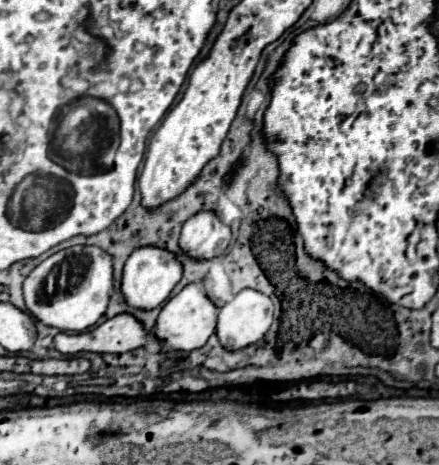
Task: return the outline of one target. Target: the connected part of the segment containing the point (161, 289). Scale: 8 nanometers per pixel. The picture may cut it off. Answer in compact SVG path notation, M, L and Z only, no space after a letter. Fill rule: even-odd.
M144 245L144 247L138 247L124 265L122 293L128 301L128 305L132 305L136 309L154 309L162 301L168 299L168 295L172 293L174 285L180 279L182 279L182 263L176 257L176 253L156 247L156 245Z

